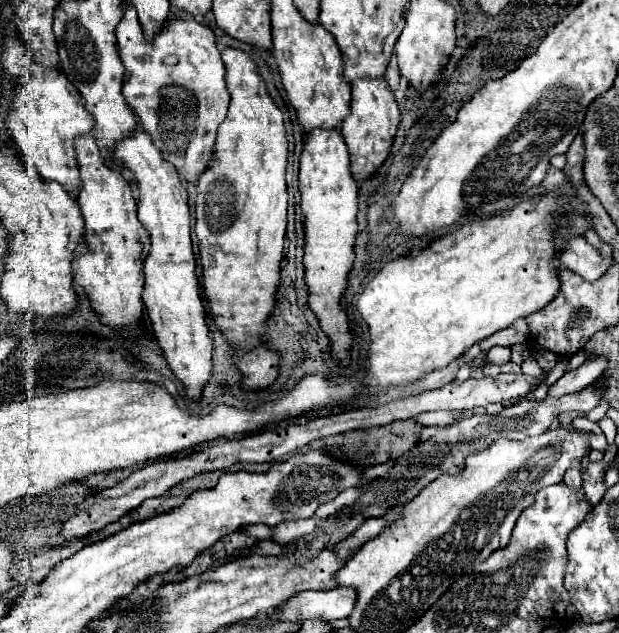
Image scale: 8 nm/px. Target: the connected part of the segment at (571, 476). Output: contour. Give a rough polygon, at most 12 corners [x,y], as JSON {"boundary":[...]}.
{"boundary":[[573,461],[563,481],[573,490],[582,486],[581,463]]}

